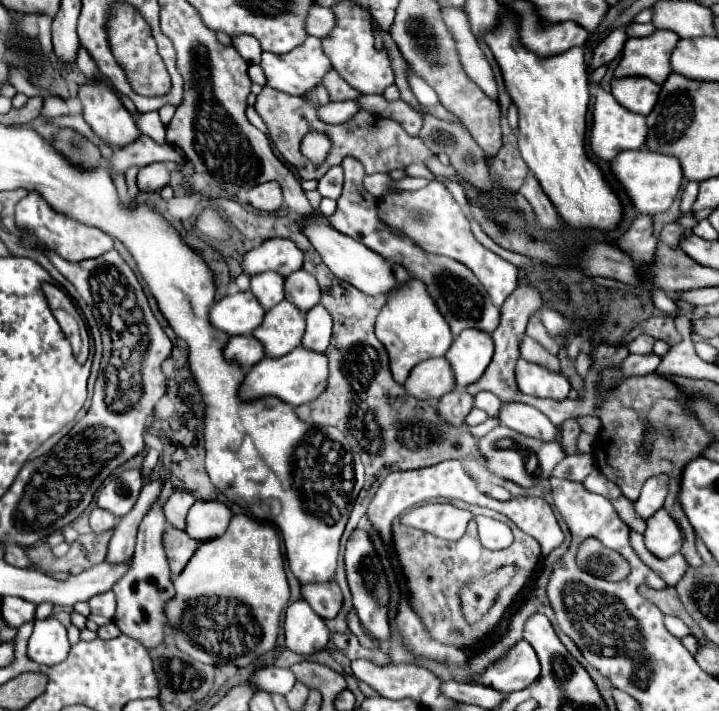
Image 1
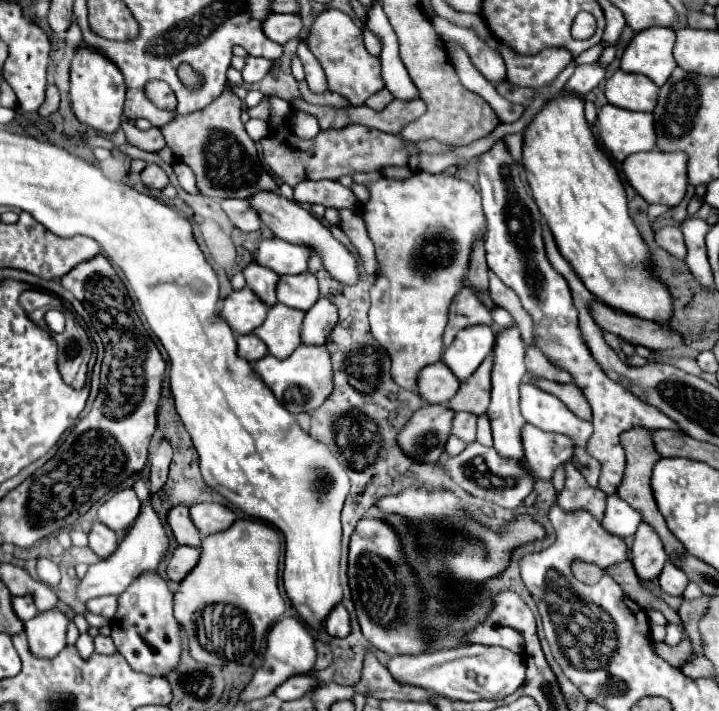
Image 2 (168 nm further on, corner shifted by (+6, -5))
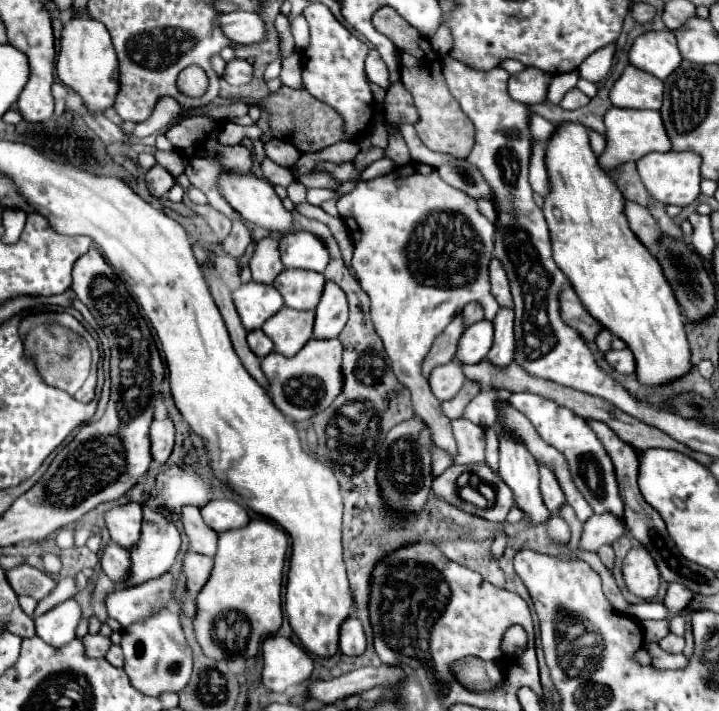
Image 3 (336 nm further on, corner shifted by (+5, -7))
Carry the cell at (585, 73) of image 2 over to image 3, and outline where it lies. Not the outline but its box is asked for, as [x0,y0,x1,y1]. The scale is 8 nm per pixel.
[561,88,589,110]

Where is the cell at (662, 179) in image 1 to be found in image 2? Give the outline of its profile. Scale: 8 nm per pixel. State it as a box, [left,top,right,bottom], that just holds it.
[622,152,688,206]

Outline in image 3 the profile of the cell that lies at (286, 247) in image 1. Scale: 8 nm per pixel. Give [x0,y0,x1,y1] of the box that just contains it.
[279,230,329,272]

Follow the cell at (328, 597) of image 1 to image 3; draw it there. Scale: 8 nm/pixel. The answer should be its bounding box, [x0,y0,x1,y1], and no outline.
[339,616,365,656]

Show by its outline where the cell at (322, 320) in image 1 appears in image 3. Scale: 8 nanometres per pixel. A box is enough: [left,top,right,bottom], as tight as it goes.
[313,282,347,340]

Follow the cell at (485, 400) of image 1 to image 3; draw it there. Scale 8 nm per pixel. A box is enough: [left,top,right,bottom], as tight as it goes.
[485,428,499,472]

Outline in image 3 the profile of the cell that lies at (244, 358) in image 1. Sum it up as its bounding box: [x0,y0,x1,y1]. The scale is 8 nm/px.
[247,330,273,358]

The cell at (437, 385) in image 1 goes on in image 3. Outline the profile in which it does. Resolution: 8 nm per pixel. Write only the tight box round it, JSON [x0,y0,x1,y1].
[429,362,467,402]

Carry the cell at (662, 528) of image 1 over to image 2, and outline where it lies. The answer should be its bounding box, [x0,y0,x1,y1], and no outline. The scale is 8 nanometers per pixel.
[630,524,668,580]

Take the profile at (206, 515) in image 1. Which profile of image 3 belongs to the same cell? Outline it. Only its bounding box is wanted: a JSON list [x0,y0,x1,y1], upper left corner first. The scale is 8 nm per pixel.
[201,500,249,532]

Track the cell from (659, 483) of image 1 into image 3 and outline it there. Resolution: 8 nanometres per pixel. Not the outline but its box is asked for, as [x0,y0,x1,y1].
[581,514,629,550]

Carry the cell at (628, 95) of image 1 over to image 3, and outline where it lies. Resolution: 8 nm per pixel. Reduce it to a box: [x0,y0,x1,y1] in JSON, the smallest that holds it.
[609,66,663,110]

